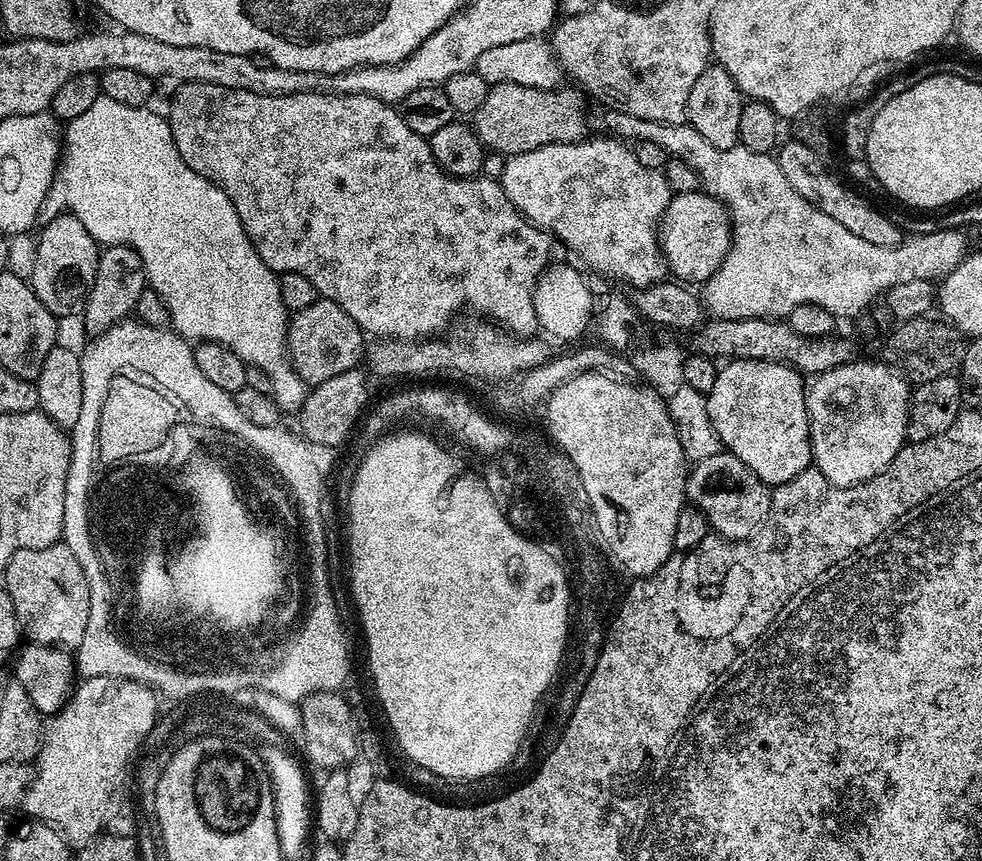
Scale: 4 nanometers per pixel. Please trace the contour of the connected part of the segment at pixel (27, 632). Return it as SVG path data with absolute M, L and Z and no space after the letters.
M61 542L51 544L38 550L18 550L14 558L2 573L2 586L14 598L14 610L18 613L23 635L34 644L50 644L54 648L75 650L79 648L86 634L86 622L90 618L90 586L86 582L86 574L82 566L78 566L78 558L69 550L68 545Z

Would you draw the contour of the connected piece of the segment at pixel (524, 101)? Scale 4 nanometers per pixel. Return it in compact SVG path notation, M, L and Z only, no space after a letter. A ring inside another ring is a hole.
M514 82L489 87L486 102L474 114L472 125L489 151L503 156L525 153L540 146L572 144L587 137L585 97L576 86L531 88Z

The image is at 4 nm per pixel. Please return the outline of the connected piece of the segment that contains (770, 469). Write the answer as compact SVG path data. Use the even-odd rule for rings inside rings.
M730 360L720 368L718 378L714 378L714 390L706 393L710 422L718 434L721 445L727 451L733 452L739 460L746 462L746 466L750 466L750 470L754 470L754 474L758 474L758 478L762 478L762 482L766 485L775 486L790 482L795 476L805 472L812 464L812 443L808 437L808 394L806 391L806 380L805 384L804 380L805 377L797 372L791 364L779 364L778 362L766 362L765 360Z

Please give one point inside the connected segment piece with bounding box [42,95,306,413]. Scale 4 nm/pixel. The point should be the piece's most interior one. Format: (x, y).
(119, 173)

